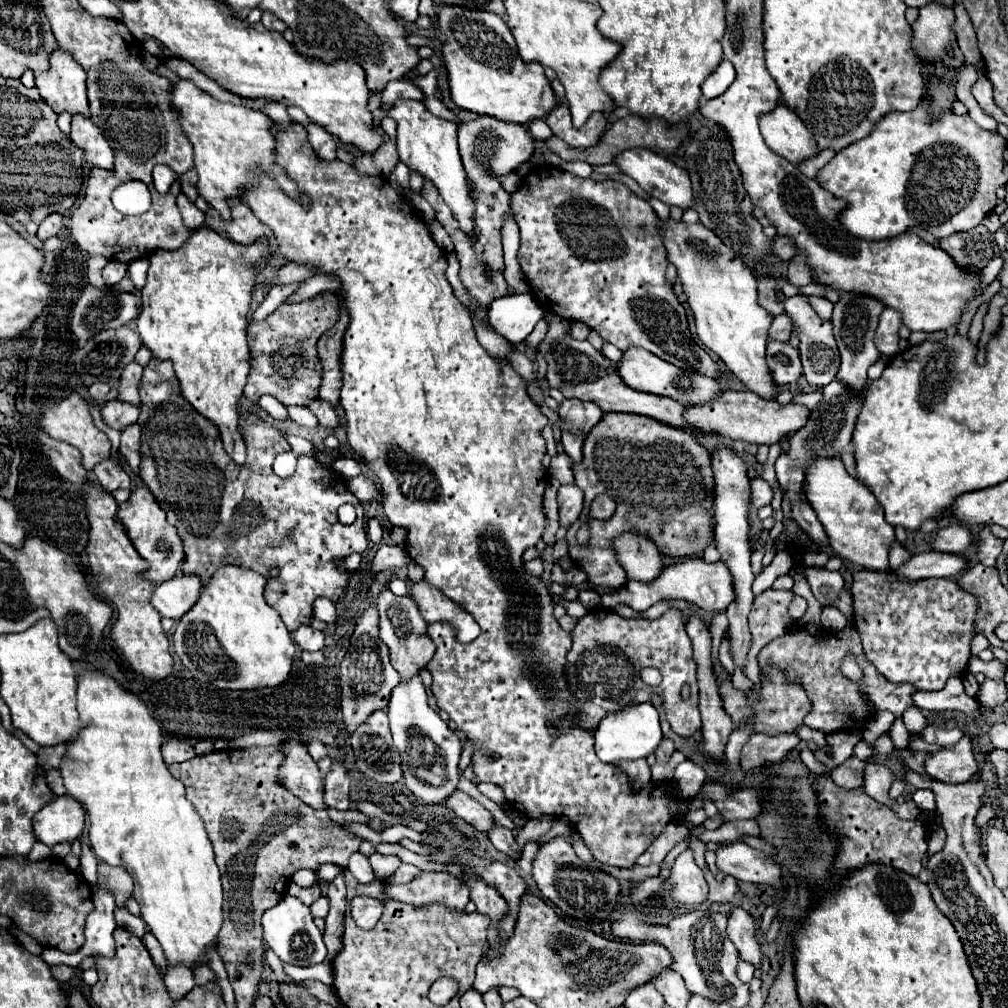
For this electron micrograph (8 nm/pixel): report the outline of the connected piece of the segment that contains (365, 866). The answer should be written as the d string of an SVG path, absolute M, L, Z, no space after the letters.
M355 852L351 858L349 858L349 872L361 882L361 884L367 884L371 880L375 880L375 874L373 874L373 868L369 864L369 858L363 856L361 852Z

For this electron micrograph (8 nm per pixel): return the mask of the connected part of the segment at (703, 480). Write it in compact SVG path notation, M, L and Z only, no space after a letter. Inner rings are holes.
M605 414L585 440L583 462L575 468L575 484L585 492L585 506L581 518L567 530L569 558L587 572L591 584L611 588L625 584L627 576L615 560L615 548L611 548L611 540L619 532L643 532L643 536L655 540L661 554L671 558L701 556L709 544L715 544L711 452L681 428L661 424L649 416ZM599 494L611 496L617 504L615 514L605 522L587 520L591 502ZM585 522L589 522L587 546L577 542L577 530Z

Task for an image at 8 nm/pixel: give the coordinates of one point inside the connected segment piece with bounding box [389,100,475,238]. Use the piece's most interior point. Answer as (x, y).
(428, 145)

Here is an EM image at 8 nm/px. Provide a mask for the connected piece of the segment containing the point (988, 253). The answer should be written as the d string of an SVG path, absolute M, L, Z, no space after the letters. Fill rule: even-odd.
M977 226L969 232L957 232L955 236L947 236L937 242L957 266L971 270L971 274L979 274L981 268L985 268L997 254L995 238L989 230L985 230L985 226Z

